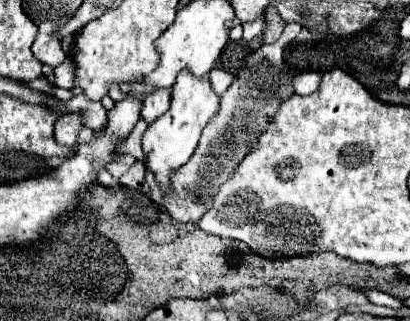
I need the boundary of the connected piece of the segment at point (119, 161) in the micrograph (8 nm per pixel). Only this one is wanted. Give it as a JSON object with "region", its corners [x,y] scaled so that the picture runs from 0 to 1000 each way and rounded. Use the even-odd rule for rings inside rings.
{"region":[[[276,480],[276,492],[271,492],[271,505],[256,517],[280,555],[290,555],[290,548],[300,548],[310,530],[315,530],[315,517],[329,505],[329,492],[324,486],[310,486],[310,480]]]}

